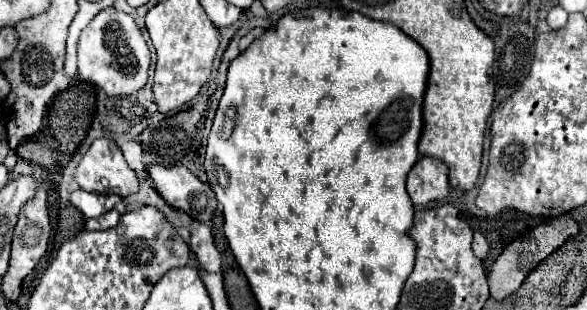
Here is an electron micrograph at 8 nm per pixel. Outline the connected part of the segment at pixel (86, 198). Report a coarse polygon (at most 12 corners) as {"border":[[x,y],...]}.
{"border":[[83,189],[71,193],[71,205],[85,217],[111,211],[119,195],[95,195]]}

